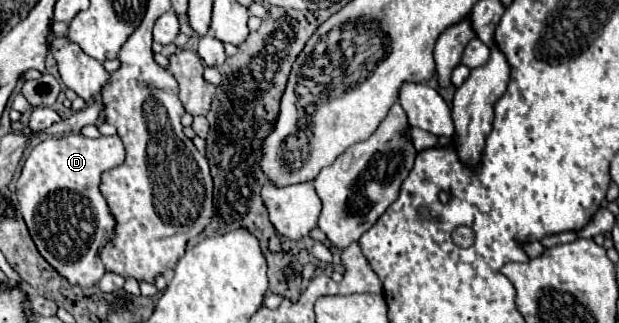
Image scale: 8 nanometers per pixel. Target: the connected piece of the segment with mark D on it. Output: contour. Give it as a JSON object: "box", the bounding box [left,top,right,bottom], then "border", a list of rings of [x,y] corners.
{"box":[17,133,125,287],"border":[[[67,133],[59,139],[51,137],[41,141],[37,147],[33,147],[33,151],[23,163],[21,175],[17,179],[17,197],[19,197],[23,219],[29,227],[31,239],[37,245],[41,257],[71,285],[93,287],[105,275],[105,267],[103,261],[99,259],[99,253],[115,235],[113,231],[115,217],[111,215],[99,185],[101,185],[101,175],[107,169],[121,165],[123,159],[125,159],[125,149],[117,135],[89,139],[81,133]]]}

